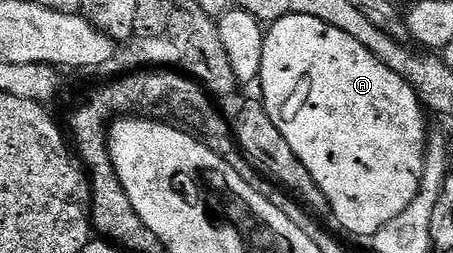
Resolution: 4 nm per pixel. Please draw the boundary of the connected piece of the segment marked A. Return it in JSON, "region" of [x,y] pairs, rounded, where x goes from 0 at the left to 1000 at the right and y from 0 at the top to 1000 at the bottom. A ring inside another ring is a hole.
{"region":[[[693,63],[623,67],[589,111],[572,328],[570,375],[587,447],[596,447],[596,478],[614,494],[658,636],[684,668],[684,700],[711,747],[731,846],[742,846],[744,874],[773,925],[830,929],[914,794],[936,664],[940,427],[887,304],[843,257],[770,130]]]}

